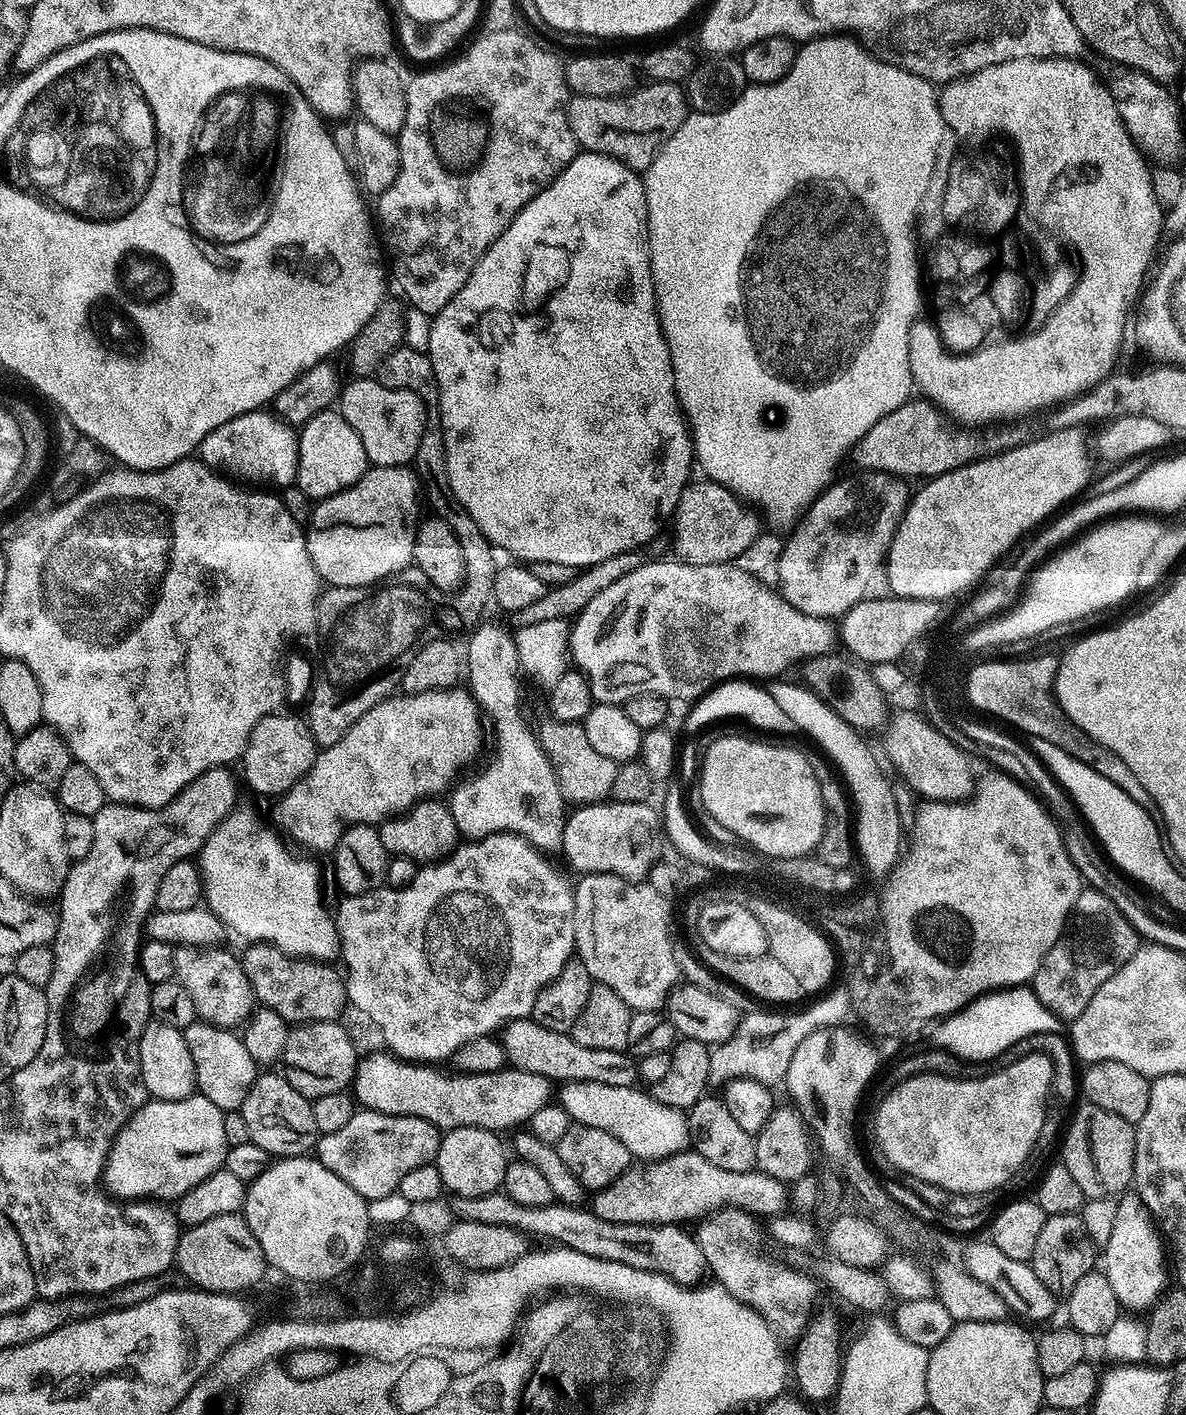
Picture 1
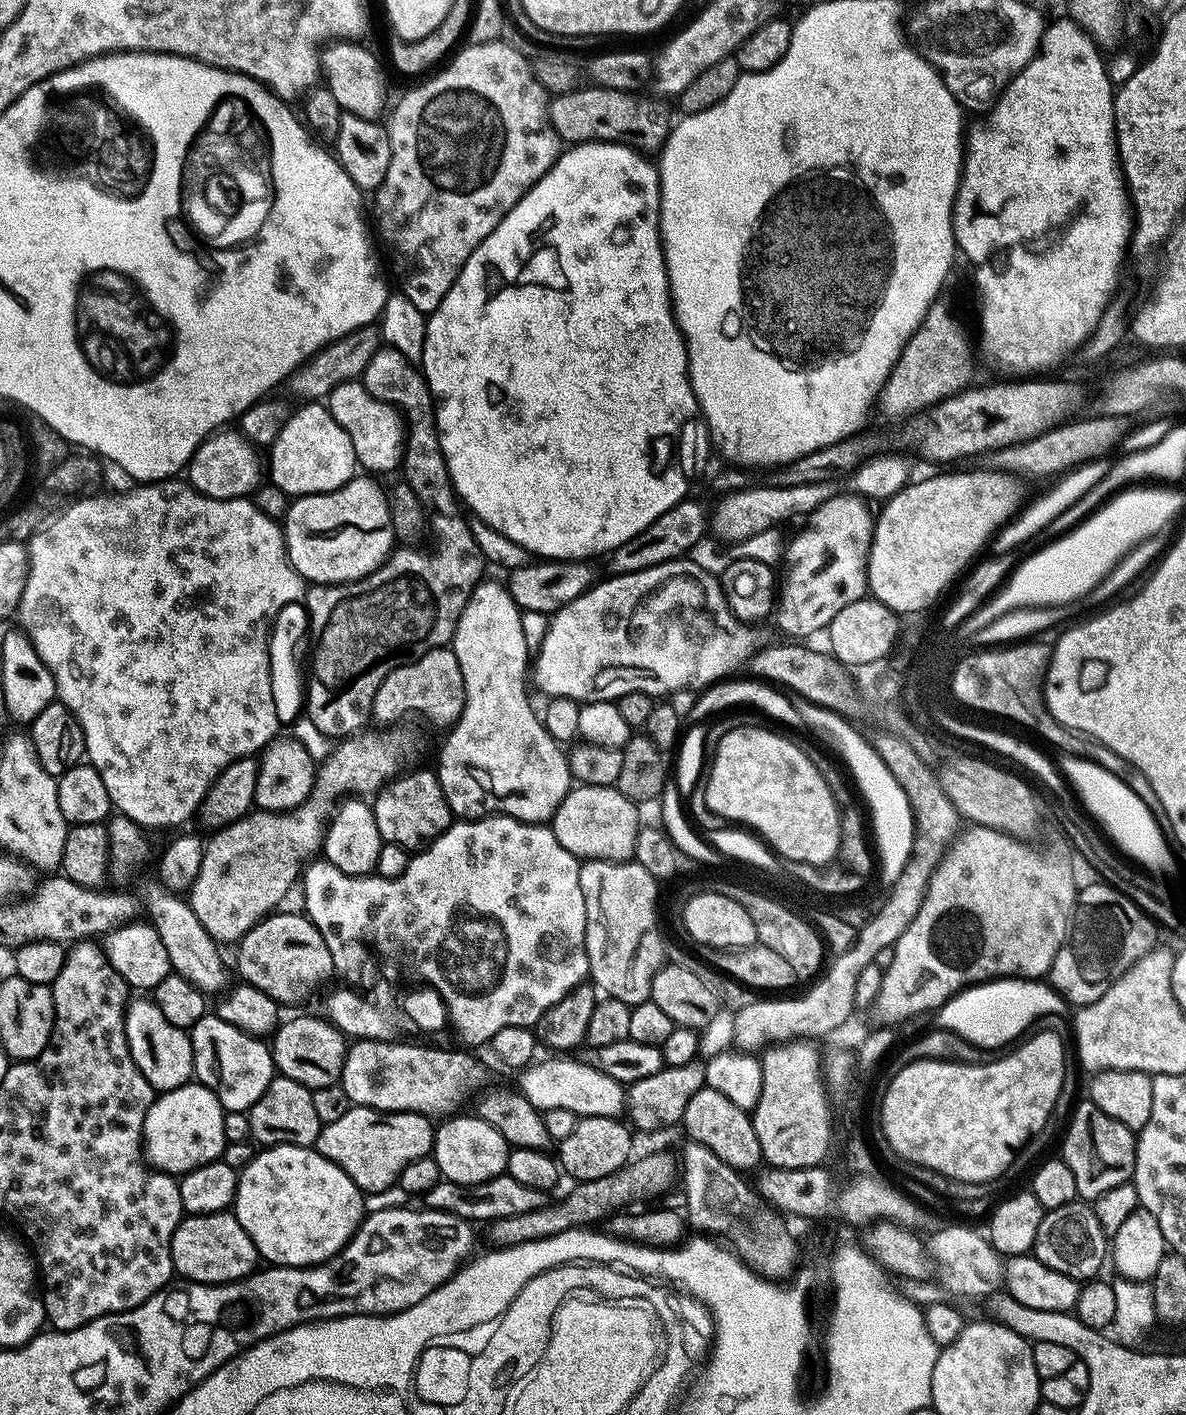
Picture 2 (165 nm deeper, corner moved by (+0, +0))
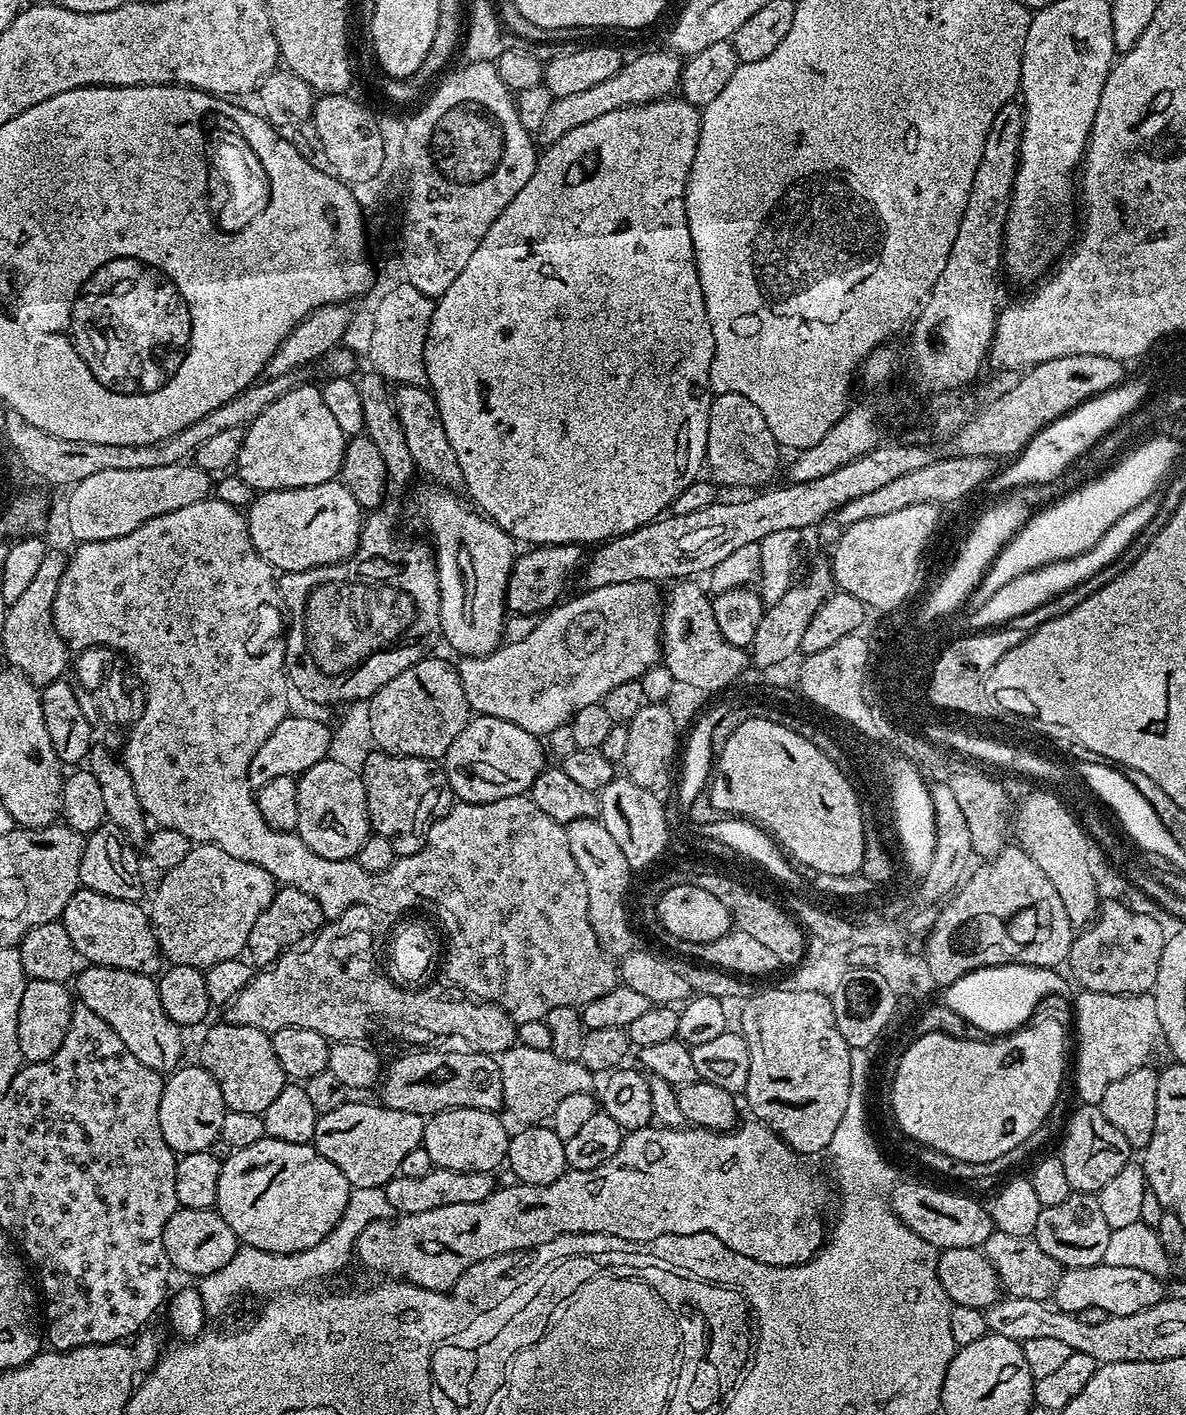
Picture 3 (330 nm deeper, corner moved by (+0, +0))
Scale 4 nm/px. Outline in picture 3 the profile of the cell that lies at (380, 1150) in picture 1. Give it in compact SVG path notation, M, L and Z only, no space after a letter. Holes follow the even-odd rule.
M349 1102L330 1110L330 1114L317 1116L312 1144L322 1158L342 1170L352 1188L383 1188L399 1173L402 1158L423 1145L425 1123L423 1116L385 1108L379 1102Z

